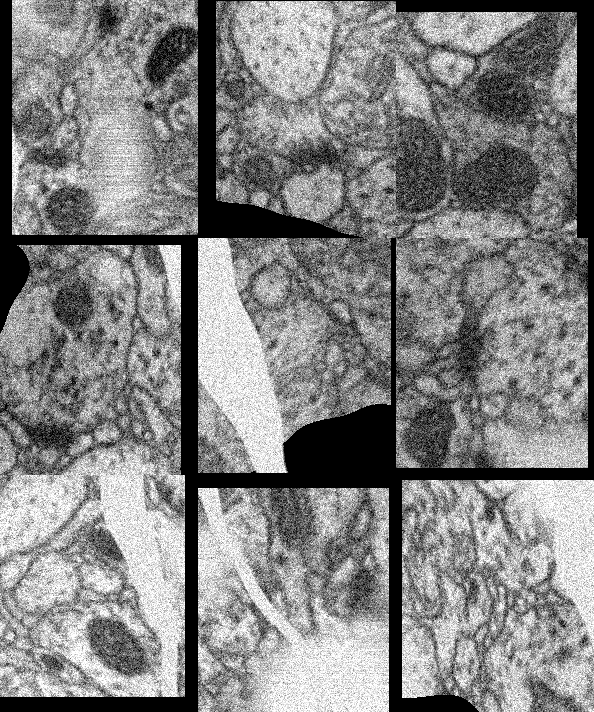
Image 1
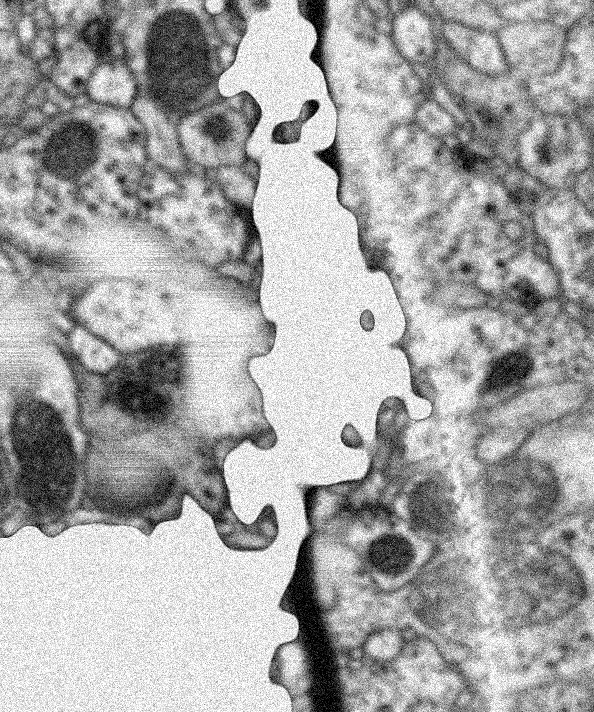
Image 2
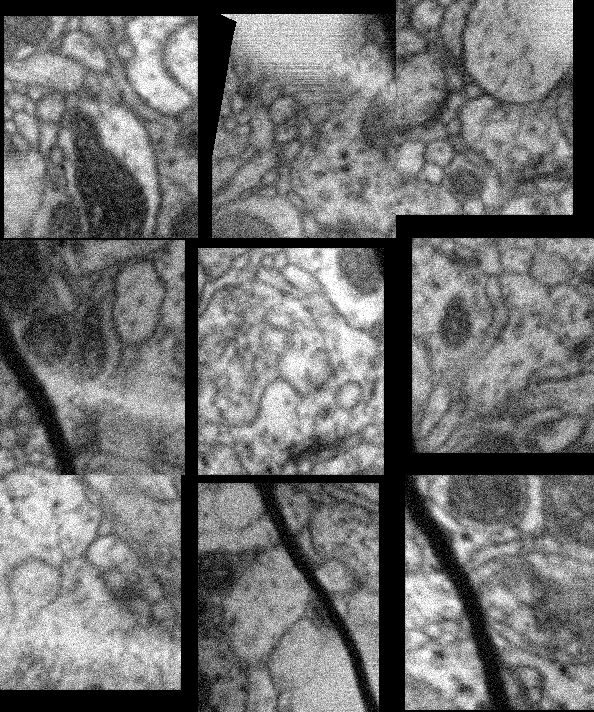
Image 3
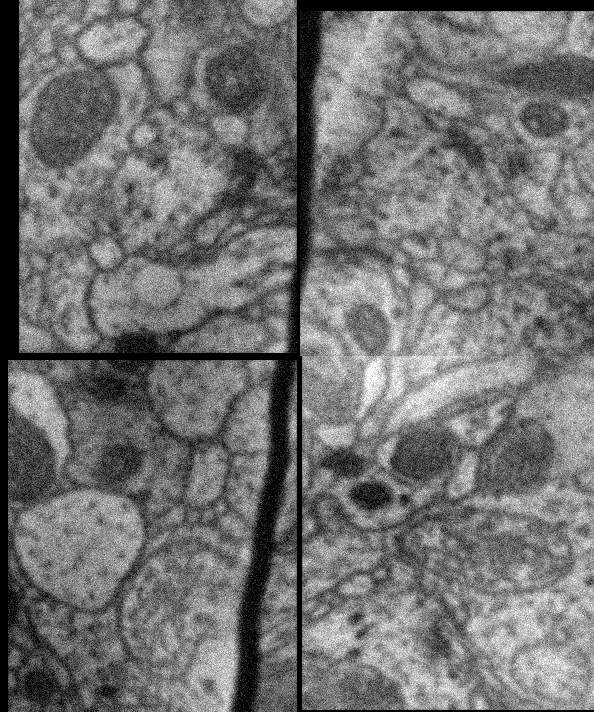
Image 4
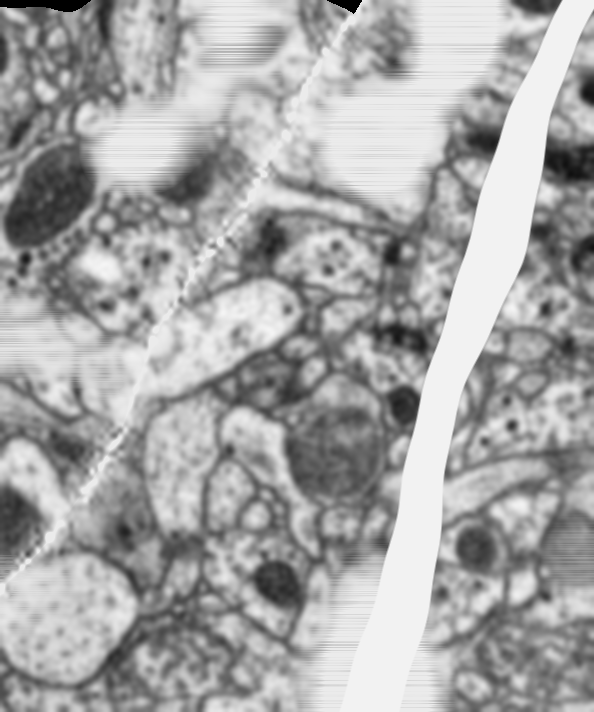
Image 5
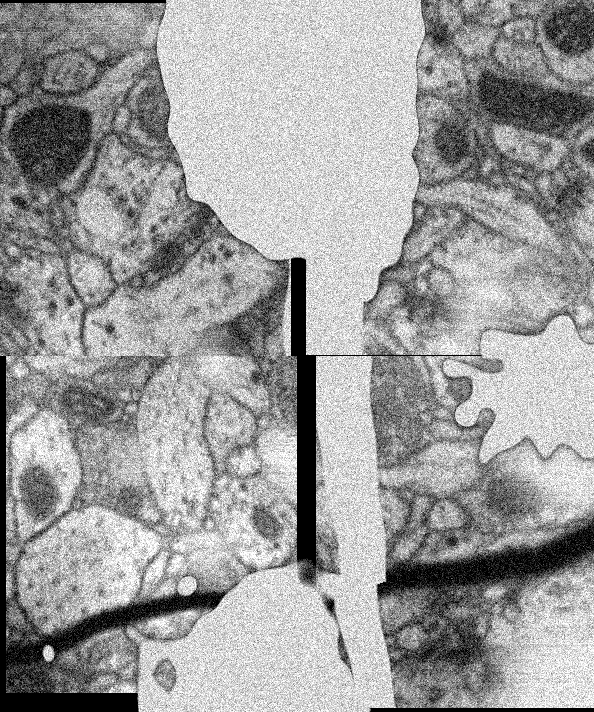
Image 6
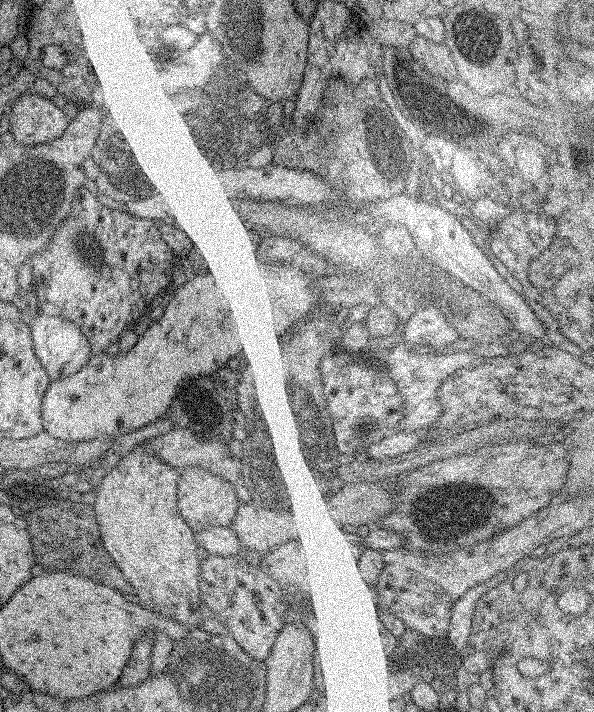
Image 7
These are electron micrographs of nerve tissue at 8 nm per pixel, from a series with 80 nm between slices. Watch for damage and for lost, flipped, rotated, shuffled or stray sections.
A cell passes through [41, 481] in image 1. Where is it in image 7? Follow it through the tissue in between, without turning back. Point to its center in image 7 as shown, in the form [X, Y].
[146, 535]

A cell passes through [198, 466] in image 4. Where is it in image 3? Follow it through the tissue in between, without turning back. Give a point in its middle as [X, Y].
[263, 699]

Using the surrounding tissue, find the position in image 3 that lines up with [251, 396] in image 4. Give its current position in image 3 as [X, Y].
[300, 627]

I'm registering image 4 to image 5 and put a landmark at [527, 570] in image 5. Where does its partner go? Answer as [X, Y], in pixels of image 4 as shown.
[467, 476]

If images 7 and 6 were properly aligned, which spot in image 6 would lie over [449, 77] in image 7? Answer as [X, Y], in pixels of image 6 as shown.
[533, 71]

